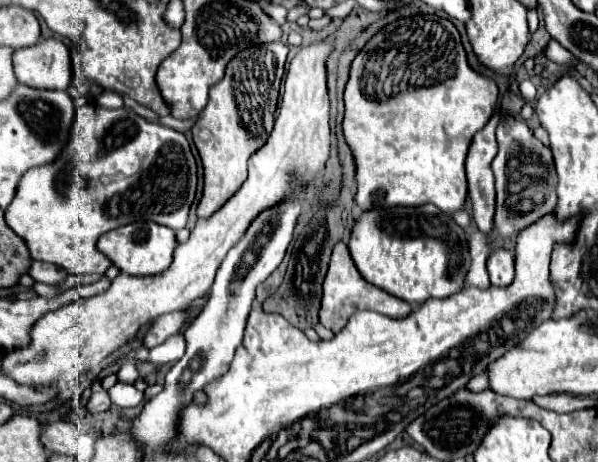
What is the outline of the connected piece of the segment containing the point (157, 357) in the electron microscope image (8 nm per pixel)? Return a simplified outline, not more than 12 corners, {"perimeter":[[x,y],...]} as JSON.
{"perimeter":[[178,333],[150,349],[142,359],[162,366],[184,355],[184,335]]}

